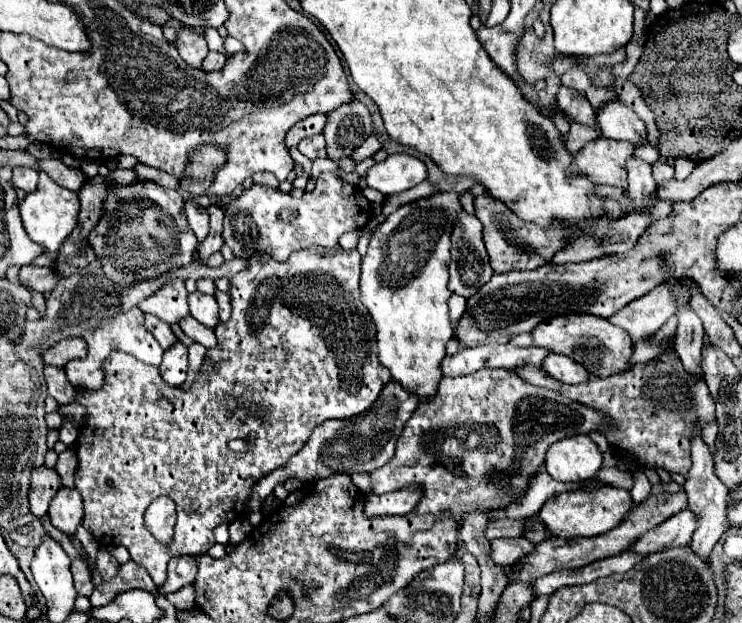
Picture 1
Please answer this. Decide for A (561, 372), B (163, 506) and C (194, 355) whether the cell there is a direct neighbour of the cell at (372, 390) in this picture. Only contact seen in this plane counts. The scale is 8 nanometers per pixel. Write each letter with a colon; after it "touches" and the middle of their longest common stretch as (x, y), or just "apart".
A: apart
B: touches (174, 524)
C: touches (197, 375)

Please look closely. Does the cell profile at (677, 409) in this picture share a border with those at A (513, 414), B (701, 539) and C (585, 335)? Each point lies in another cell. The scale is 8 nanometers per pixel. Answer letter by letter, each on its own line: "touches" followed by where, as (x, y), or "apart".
A: touches (563, 396)
B: touches (690, 451)
C: touches (609, 376)

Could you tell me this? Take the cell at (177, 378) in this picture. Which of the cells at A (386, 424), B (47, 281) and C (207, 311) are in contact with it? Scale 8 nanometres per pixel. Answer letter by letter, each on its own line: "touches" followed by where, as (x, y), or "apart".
A: apart
B: apart
C: apart

